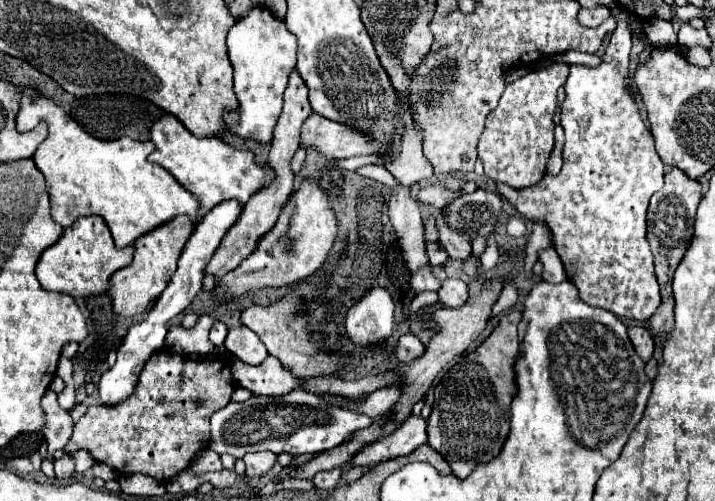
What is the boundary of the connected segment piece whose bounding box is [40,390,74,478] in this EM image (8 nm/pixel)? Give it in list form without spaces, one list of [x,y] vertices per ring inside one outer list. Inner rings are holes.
[[[46,390],[46,394],[42,396],[42,402],[40,402],[42,410],[44,410],[44,418],[46,418],[46,424],[42,428],[42,434],[48,444],[47,458],[42,460],[42,472],[48,476],[48,478],[54,478],[54,470],[52,470],[52,462],[54,462],[54,452],[64,448],[72,435],[72,418],[68,416],[66,410],[62,410],[56,402],[56,392],[52,390]]]

